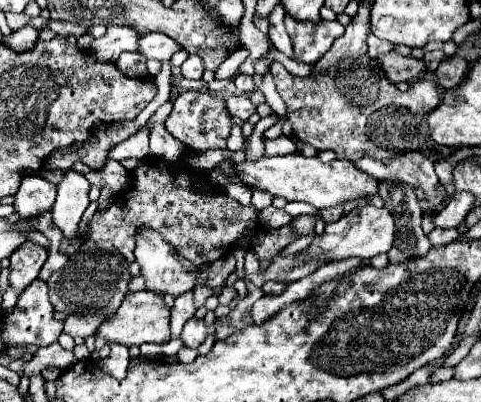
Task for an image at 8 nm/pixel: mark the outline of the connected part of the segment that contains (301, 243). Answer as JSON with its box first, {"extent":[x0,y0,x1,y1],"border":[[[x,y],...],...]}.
{"extent":[282,232,316,256],"border":[[[312,232],[312,234],[308,234],[306,236],[302,236],[300,238],[297,238],[295,241],[287,245],[282,251],[282,256],[287,256],[290,254],[295,254],[300,251],[306,250],[308,246],[310,245],[310,242],[312,242],[312,238],[314,238],[316,234]]]}

